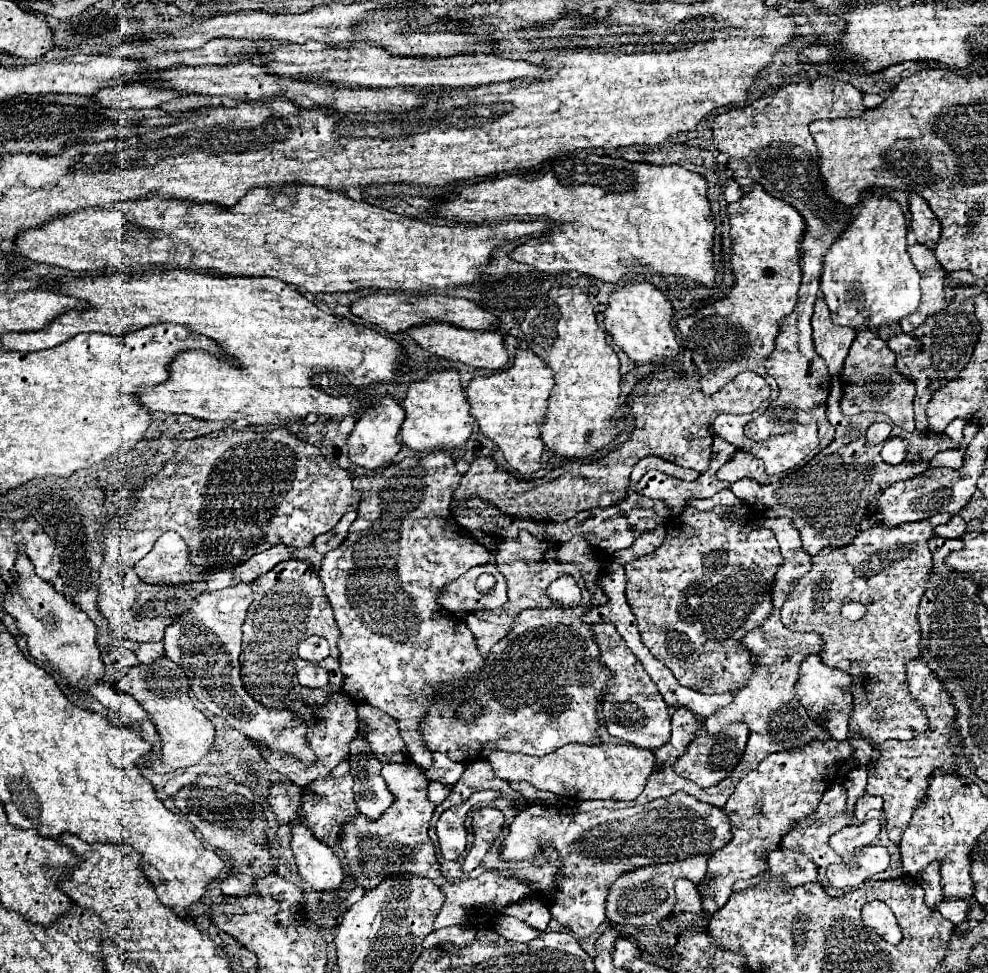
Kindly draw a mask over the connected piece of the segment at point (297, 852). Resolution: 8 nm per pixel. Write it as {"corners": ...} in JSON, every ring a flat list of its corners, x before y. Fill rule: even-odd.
{"corners":[[291,821,291,849,299,867,299,873,305,877,305,881,317,889,339,889,343,881,343,867,341,861,335,857,331,847,321,843,313,831,301,823]]}

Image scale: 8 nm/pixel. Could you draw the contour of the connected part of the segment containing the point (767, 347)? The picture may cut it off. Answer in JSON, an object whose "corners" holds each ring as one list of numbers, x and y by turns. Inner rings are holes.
{"corners":[[753,185,749,193,745,193,737,203,727,205,729,223,731,223,731,271,735,275,735,283,729,289,729,293,707,305,697,309,697,313,683,317,677,321,677,329,683,335,683,345,691,347,693,363,697,365,697,371,701,375,701,391,705,395,715,395,727,381,731,381,741,371,755,371,757,375,765,377,771,387,770,397,763,405,770,404,779,395,779,387,763,367,765,355,773,349,773,339,777,337,777,323,781,317,785,317,789,311,793,311,797,301,797,289,801,285,801,267,799,267,799,241,801,231,805,231,805,223,795,207,789,203,769,195,763,191,761,185]]}

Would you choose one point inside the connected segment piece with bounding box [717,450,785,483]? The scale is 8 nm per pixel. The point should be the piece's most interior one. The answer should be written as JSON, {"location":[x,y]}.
{"location":[741,465]}

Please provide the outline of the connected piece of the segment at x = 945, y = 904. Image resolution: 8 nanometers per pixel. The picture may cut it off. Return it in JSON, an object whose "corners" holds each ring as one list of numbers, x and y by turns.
{"corners":[[945,899,937,907,945,919,950,920,955,926,958,926,966,920,966,914,969,908,969,901,963,899]]}

